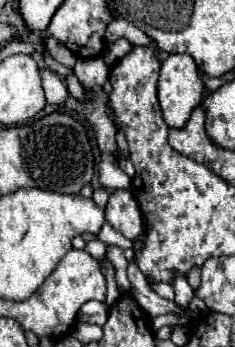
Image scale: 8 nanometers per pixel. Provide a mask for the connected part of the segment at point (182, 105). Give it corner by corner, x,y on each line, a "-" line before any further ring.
170,54
160,66
158,78
158,100
164,114
164,120
170,128
182,128
190,116
190,112
200,104
206,86
198,74
198,66
190,54

